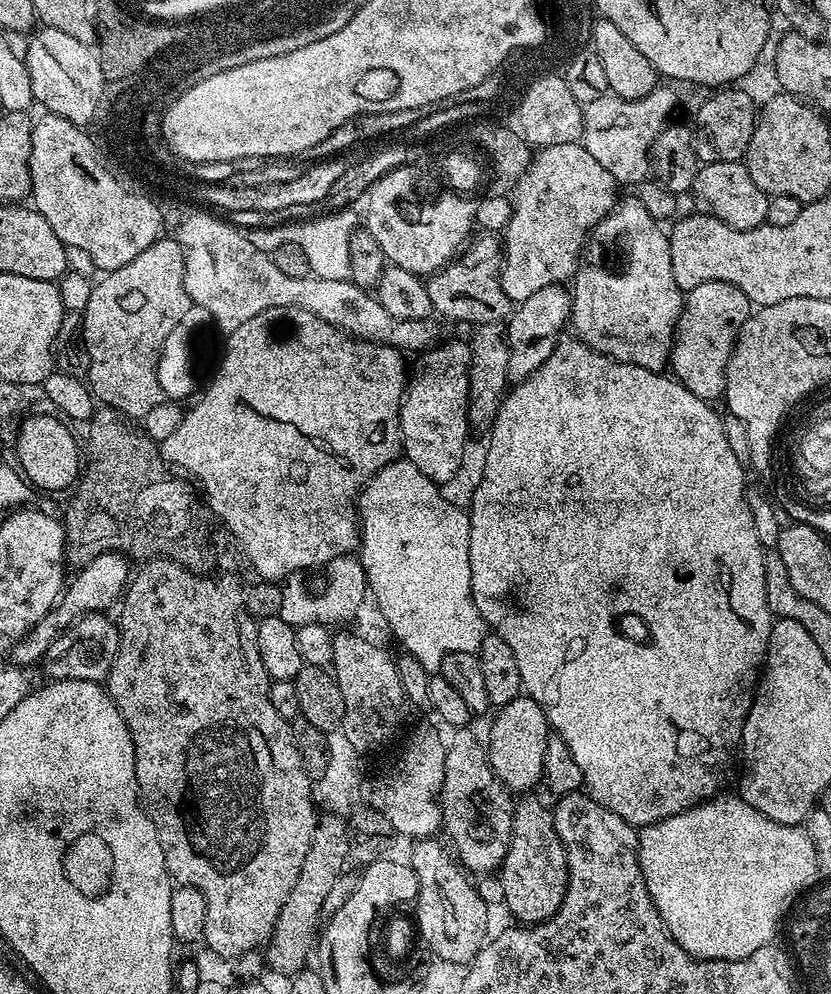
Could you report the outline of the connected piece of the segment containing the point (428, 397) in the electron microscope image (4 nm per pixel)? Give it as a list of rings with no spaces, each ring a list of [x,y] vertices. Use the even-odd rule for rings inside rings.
[[[452,340],[449,344],[437,343],[423,353],[424,365],[416,377],[411,377],[404,393],[404,399],[400,406],[400,443],[403,455],[426,478],[430,478],[436,484],[447,485],[447,480],[456,476],[460,463],[464,460],[464,447],[468,444],[470,429],[468,426],[468,368],[472,364],[472,349],[467,343],[460,340]]]

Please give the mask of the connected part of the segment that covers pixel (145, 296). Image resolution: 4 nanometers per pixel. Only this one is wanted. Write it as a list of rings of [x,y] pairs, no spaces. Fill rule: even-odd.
[[[161,238],[154,241],[134,262],[126,262],[113,272],[106,272],[93,283],[90,302],[82,314],[84,321],[84,341],[90,354],[92,370],[86,380],[92,389],[93,397],[101,405],[112,408],[125,418],[143,418],[158,406],[165,394],[158,382],[158,368],[161,352],[167,335],[178,325],[190,301],[183,284],[184,252],[176,238]]]

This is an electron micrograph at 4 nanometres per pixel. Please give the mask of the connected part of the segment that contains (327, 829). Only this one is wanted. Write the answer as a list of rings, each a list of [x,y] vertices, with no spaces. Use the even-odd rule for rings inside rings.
[[[334,819],[324,820],[320,831],[316,833],[316,848],[312,848],[312,863],[302,864],[302,874],[298,874],[298,882],[294,882],[294,890],[290,890],[290,898],[282,905],[278,914],[278,922],[267,941],[268,964],[285,978],[291,978],[298,972],[305,971],[308,955],[313,955],[318,933],[322,928],[322,902],[326,902],[326,894],[330,894],[332,877],[339,871],[338,860],[343,857],[343,828]]]

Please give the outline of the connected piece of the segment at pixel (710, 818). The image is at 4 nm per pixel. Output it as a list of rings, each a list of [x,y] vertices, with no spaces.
[[[717,794],[703,804],[696,804],[690,810],[682,814],[676,814],[666,818],[657,824],[648,824],[645,828],[639,829],[640,837],[640,865],[642,866],[642,878],[646,878],[646,890],[650,890],[650,898],[662,918],[662,922],[668,927],[668,934],[676,940],[682,950],[686,950],[689,956],[695,956],[698,960],[741,960],[754,950],[762,950],[760,944],[771,936],[773,925],[776,925],[777,917],[780,917],[781,909],[788,904],[790,897],[797,889],[803,888],[804,884],[811,880],[813,873],[812,845],[800,832],[795,832],[795,824],[779,824],[766,814],[754,810],[744,800],[743,795],[724,796],[728,794]]]

